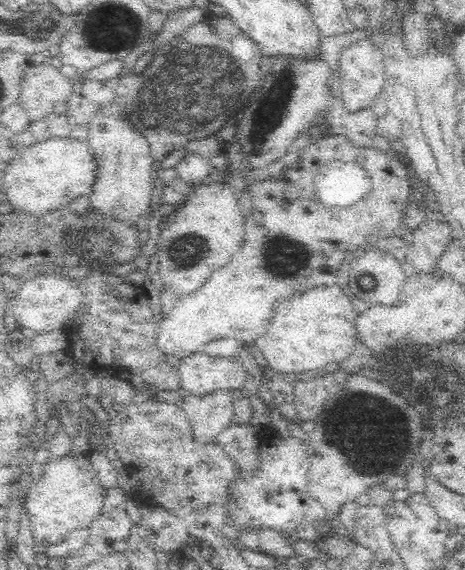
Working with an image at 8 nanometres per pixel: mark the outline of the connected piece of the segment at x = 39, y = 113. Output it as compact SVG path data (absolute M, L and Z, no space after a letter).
M38 64L23 77L19 103L27 109L31 121L45 117L59 101L71 97L73 87L51 64Z

